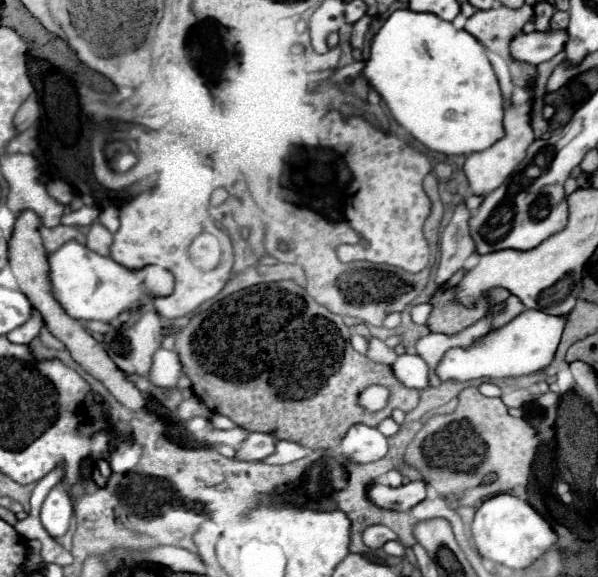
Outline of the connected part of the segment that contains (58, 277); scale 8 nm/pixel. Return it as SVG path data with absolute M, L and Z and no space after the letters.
M68 241L58 251L48 255L48 265L54 299L72 319L78 321L98 319L110 323L122 311L138 309L142 297L170 295L174 289L174 279L170 271L156 265L144 267L140 271L130 271L118 265L114 259L90 251L86 245L80 245L78 241Z

